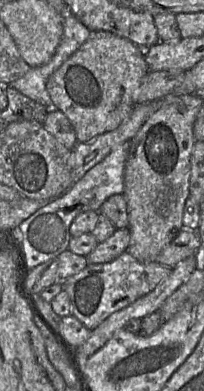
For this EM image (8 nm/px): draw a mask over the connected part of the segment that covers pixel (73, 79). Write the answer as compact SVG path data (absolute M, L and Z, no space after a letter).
M99 31L92 32L91 36L86 40L48 79L46 84L46 90L50 100L52 101L54 107L62 111L69 121L71 122L78 142L87 142L88 140L106 133L111 132L117 129L122 122L130 115L132 109L134 108L133 104L133 93L138 89L142 79L148 72L148 66L145 61L145 49L135 45L130 40L117 36L114 33Z

